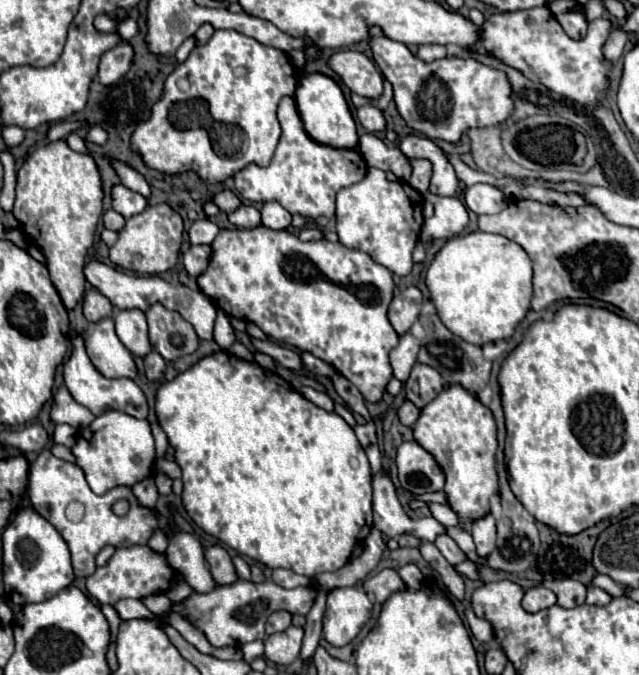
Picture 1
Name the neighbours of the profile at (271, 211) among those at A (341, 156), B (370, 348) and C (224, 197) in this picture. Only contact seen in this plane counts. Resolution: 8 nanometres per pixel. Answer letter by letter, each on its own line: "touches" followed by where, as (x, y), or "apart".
A: touches (279, 204)
B: touches (273, 229)
C: apart

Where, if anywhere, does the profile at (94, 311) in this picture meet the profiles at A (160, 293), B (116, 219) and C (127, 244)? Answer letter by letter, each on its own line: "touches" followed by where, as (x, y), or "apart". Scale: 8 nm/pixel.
A: touches (105, 296)
B: apart
C: apart

